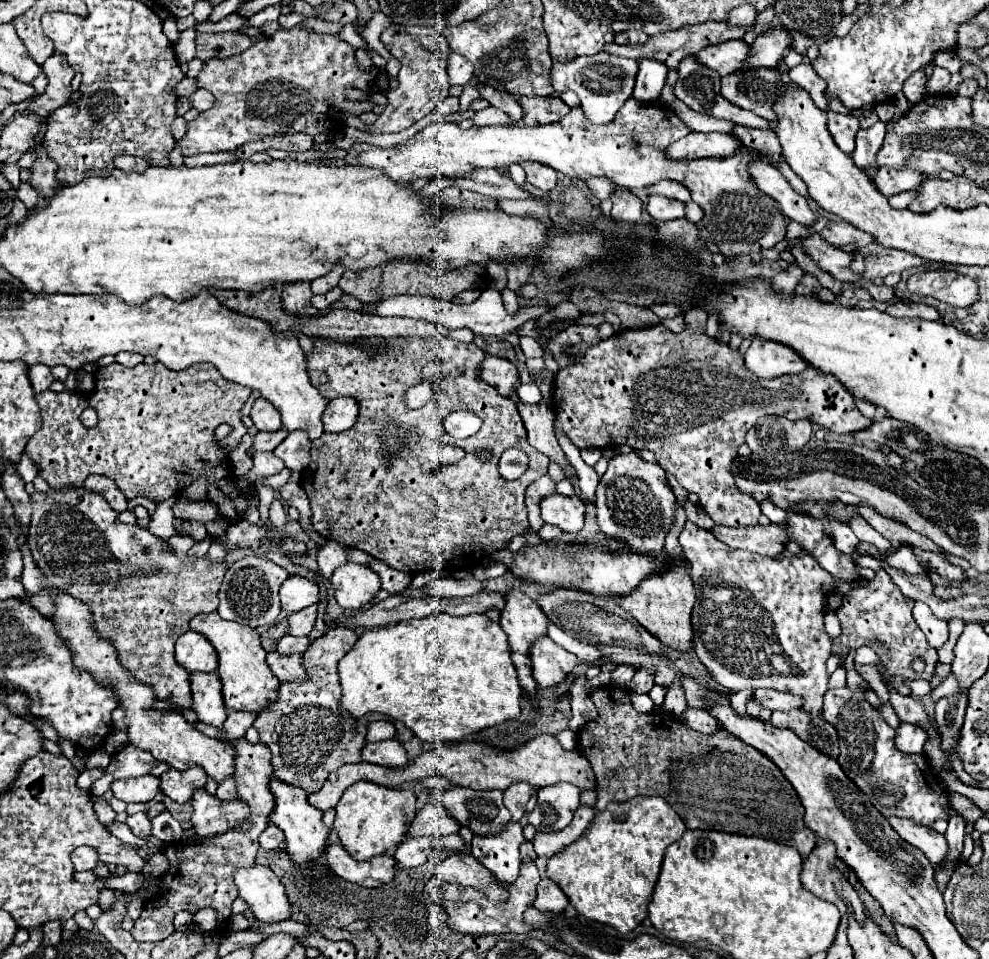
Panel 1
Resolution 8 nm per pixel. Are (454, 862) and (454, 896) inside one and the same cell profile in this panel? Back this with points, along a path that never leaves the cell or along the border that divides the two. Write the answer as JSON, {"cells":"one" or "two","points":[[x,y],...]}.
{"cells":"two","points":[[436,876],[440,880],[456,883],[458,886],[480,889],[480,892],[483,892],[488,897],[488,900],[491,900],[493,903]]}

